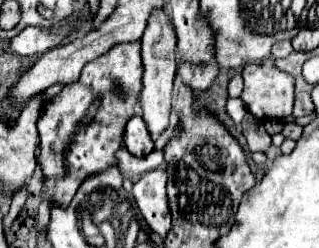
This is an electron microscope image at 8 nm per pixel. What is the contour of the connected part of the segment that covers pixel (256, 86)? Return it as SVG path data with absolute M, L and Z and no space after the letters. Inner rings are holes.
M269 59L265 65L243 67L245 89L241 99L255 117L289 117L293 111L293 77L273 67Z

